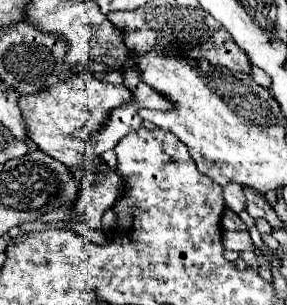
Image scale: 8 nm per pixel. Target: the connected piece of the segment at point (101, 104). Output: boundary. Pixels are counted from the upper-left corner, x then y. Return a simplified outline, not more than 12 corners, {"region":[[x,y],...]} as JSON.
{"region":[[80,73],[44,93],[20,97],[28,137],[68,167],[98,171],[104,161],[86,127],[102,129],[130,103],[114,87]]}

